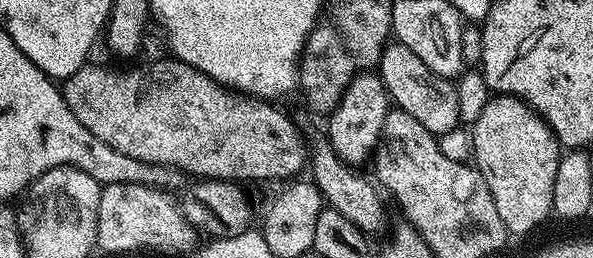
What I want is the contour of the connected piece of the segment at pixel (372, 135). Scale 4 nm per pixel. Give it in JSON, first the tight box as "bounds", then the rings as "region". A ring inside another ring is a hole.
{"bounds":[327,70,391,166],"region":[[[373,70],[357,73],[341,94],[341,101],[328,113],[327,135],[337,157],[346,164],[361,166],[372,155],[385,130],[385,115],[391,107],[389,91],[383,86],[380,75]]]}

